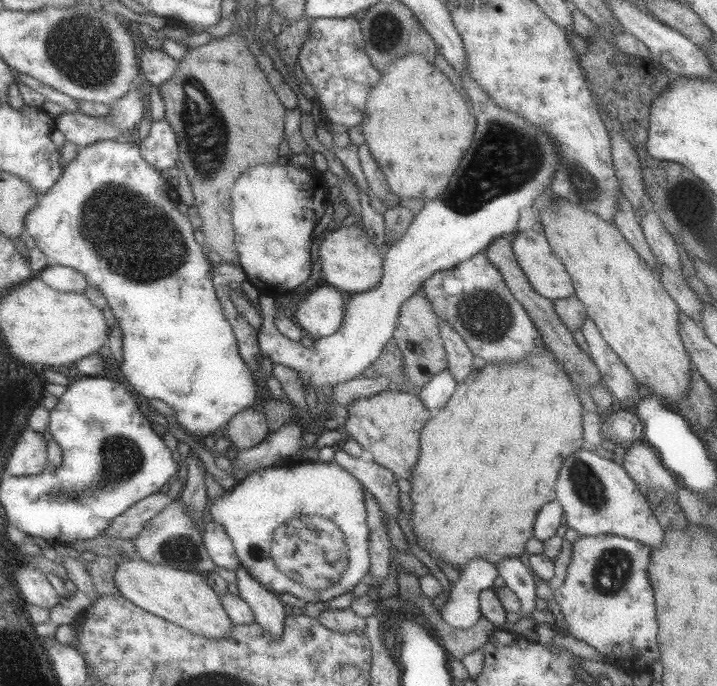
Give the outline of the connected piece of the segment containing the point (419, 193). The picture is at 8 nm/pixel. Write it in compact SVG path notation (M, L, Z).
M406 54L393 60L387 73L382 74L380 84L372 89L362 133L381 170L386 174L393 195L400 199L435 199L446 190L450 178L471 144L475 118L469 116L470 104L449 83L449 80L426 62L423 55Z

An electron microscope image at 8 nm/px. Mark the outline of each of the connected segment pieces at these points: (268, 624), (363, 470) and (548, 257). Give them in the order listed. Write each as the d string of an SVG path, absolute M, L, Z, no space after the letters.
M241 564L236 570L238 591L255 612L255 621L261 624L265 630L273 633L274 637L280 639L285 631L287 610L285 604L275 591L265 588L263 584L251 572Z
M343 449L334 452L333 460L359 478L375 495L385 514L396 520L396 514L398 512L398 488L392 470L381 466L381 464L374 460L365 461L355 458Z
M537 221L530 230L519 232L511 242L511 246L517 264L524 272L530 286L539 296L552 301L574 294L572 280L569 278L561 261L551 253L540 222Z

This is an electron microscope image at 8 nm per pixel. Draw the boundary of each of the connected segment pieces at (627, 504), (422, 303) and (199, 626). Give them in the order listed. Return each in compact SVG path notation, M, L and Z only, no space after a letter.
M581 448L565 457L555 483L555 500L562 506L566 528L580 536L609 534L629 538L655 548L661 544L664 529L657 522L646 498L622 466Z
M413 293L405 299L400 307L396 327L393 329L393 340L404 356L402 374L408 386L423 386L434 374L447 368L447 353L444 350L443 338L440 336L439 321L433 312L432 305L426 298Z
M127 560L118 564L115 583L124 598L132 600L155 616L187 628L190 632L212 639L228 637L233 632L235 623L225 611L221 596L209 585L206 574L185 572L147 560Z

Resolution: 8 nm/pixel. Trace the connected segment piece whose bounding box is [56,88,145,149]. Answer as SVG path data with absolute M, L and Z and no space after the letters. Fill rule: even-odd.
M133 88L127 96L121 98L112 107L109 116L93 117L84 113L63 113L56 116L56 129L65 136L66 141L74 143L77 148L85 149L105 140L122 140L125 131L136 129L145 116L145 96L139 88Z

